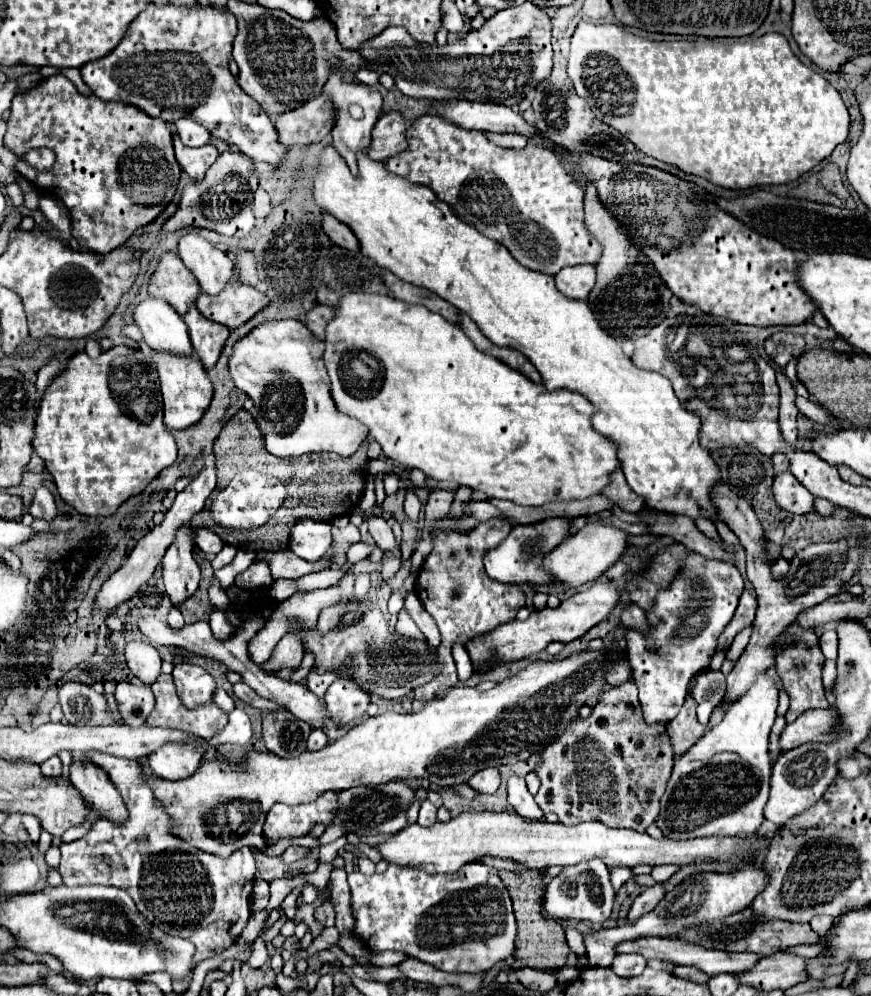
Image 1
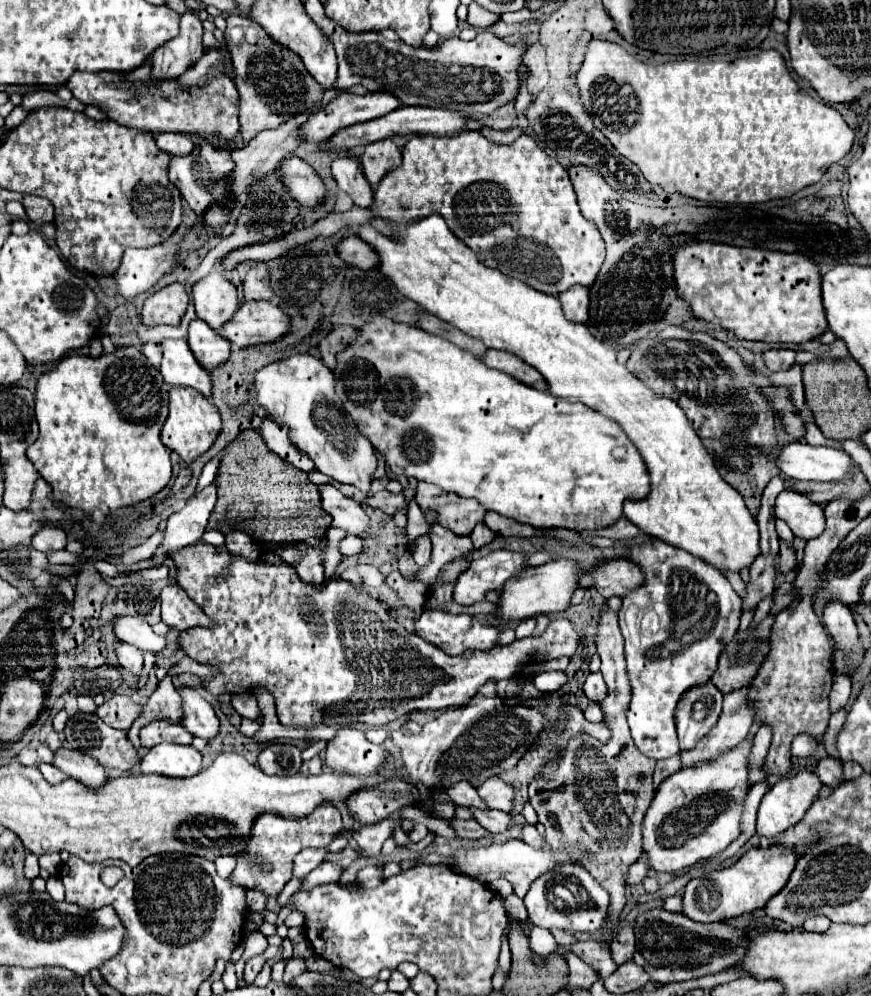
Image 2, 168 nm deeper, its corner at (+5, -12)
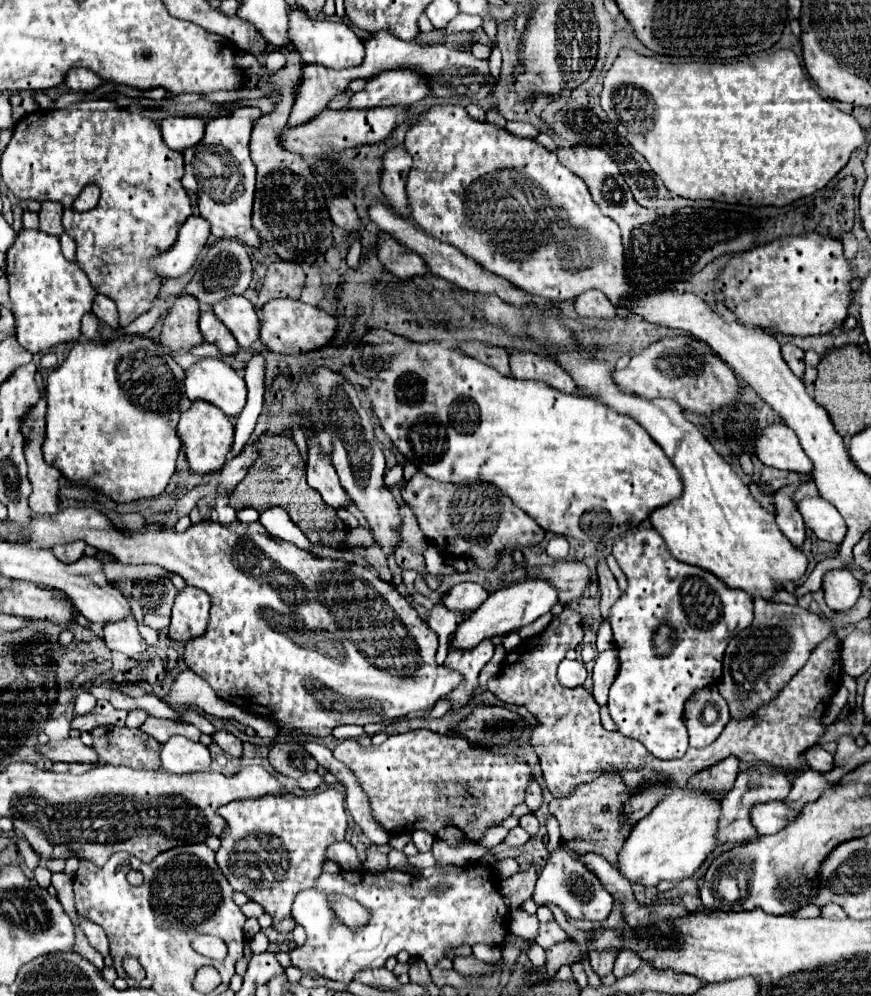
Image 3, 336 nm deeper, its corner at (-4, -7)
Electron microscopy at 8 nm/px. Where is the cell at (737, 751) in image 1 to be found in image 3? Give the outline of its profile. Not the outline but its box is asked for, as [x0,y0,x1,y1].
[618,787,720,887]

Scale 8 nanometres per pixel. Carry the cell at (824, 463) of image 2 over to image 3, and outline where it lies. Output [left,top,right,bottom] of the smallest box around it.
[756,423,814,473]

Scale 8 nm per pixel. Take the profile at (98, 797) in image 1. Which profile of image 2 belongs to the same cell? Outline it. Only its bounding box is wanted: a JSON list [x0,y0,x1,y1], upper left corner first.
[53,748,107,788]

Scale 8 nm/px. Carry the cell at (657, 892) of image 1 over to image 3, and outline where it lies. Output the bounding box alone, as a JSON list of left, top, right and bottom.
[614,949,642,977]

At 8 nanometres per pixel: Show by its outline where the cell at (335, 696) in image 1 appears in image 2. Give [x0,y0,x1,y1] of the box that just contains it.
[325,728,387,776]

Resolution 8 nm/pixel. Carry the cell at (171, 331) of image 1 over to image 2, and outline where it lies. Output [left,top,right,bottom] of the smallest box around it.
[161,340,213,398]

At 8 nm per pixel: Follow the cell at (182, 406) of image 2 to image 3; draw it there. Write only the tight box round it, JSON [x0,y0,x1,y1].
[178,401,234,473]

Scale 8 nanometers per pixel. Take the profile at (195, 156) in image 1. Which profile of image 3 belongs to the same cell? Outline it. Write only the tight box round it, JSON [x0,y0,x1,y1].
[182,107,262,247]

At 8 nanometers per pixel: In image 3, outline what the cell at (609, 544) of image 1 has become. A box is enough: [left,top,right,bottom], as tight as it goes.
[454,579,558,649]

